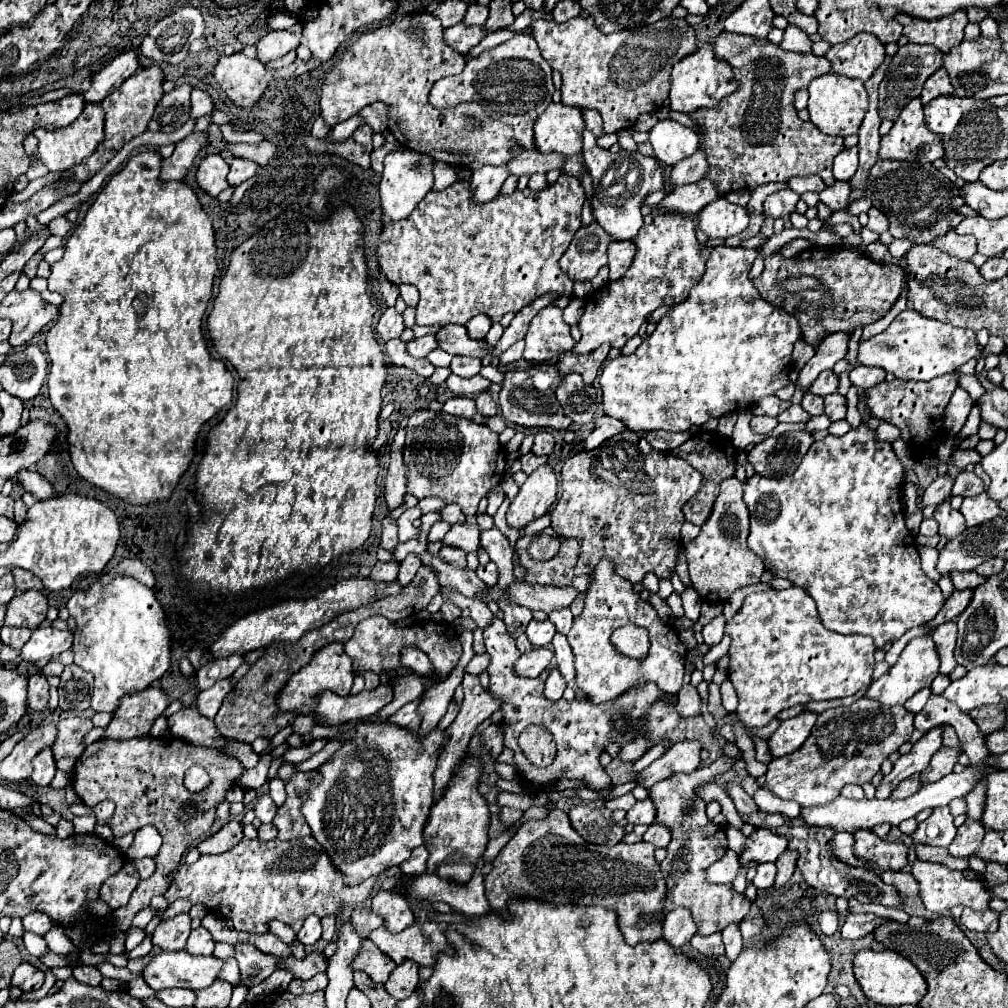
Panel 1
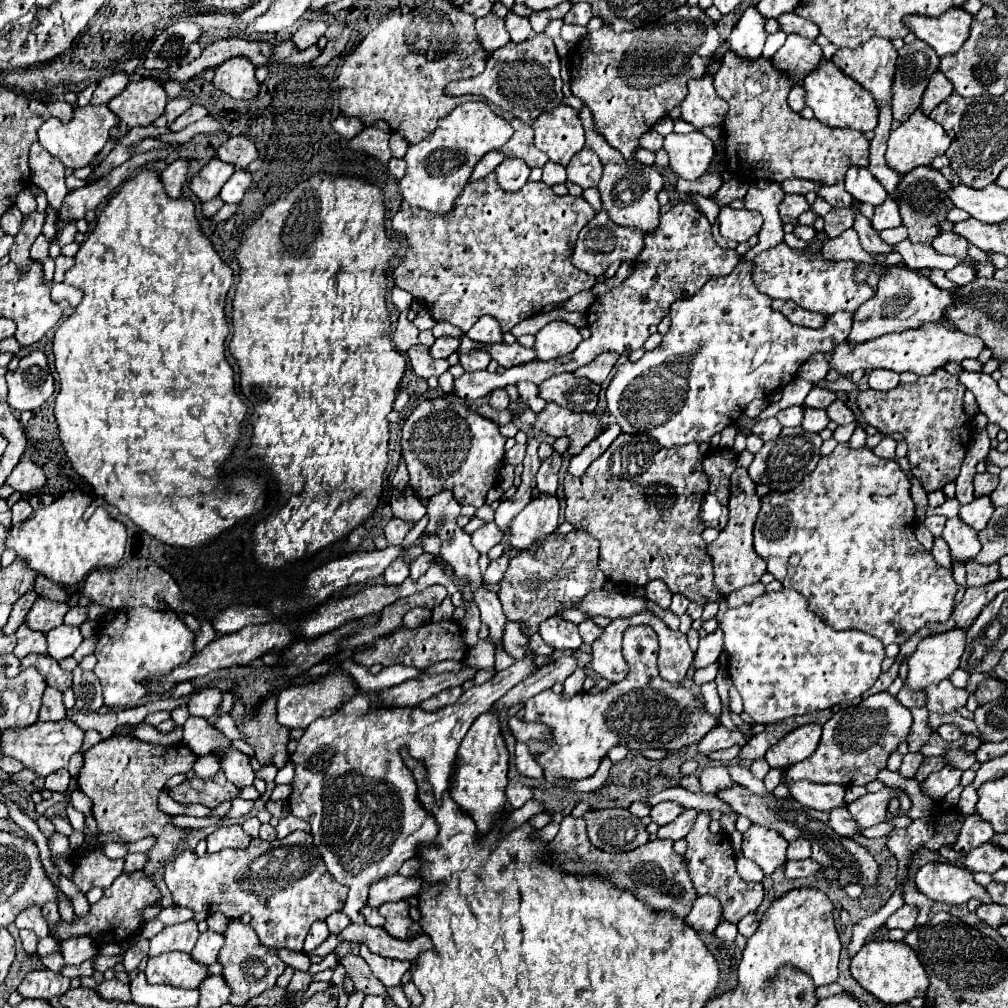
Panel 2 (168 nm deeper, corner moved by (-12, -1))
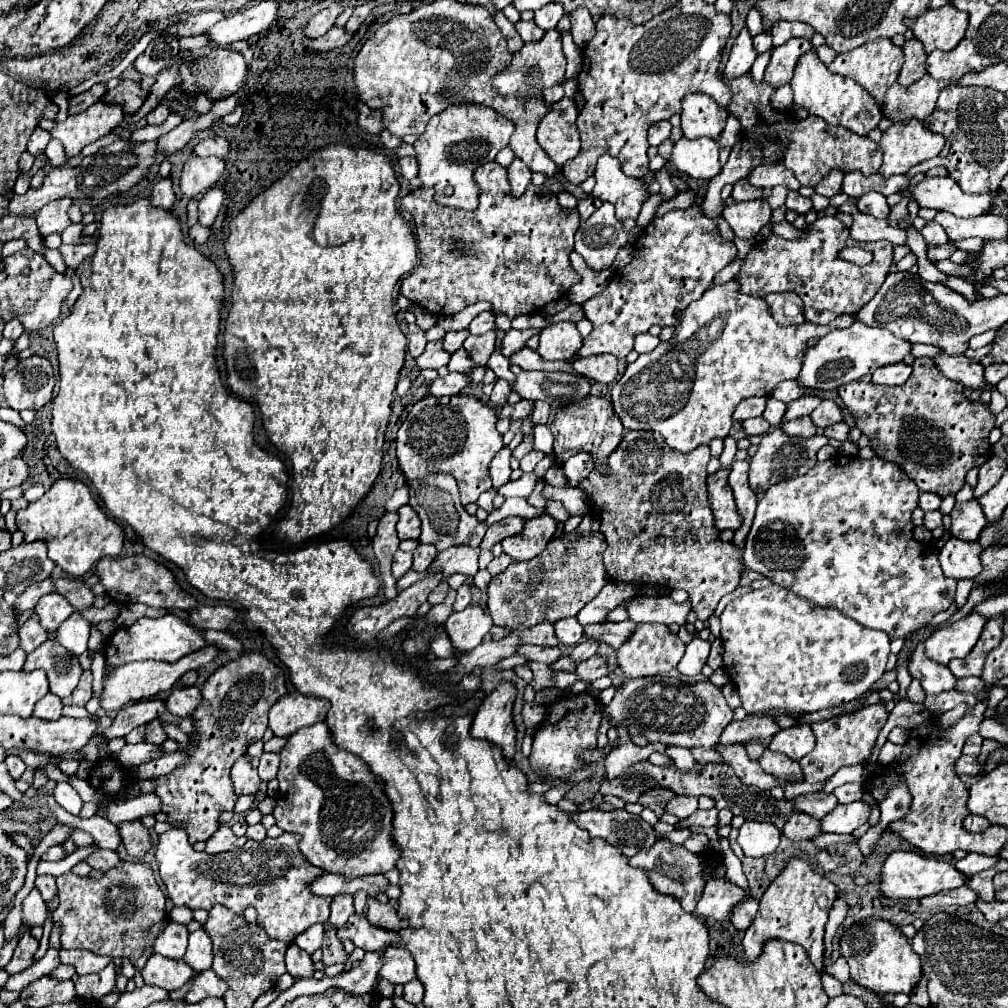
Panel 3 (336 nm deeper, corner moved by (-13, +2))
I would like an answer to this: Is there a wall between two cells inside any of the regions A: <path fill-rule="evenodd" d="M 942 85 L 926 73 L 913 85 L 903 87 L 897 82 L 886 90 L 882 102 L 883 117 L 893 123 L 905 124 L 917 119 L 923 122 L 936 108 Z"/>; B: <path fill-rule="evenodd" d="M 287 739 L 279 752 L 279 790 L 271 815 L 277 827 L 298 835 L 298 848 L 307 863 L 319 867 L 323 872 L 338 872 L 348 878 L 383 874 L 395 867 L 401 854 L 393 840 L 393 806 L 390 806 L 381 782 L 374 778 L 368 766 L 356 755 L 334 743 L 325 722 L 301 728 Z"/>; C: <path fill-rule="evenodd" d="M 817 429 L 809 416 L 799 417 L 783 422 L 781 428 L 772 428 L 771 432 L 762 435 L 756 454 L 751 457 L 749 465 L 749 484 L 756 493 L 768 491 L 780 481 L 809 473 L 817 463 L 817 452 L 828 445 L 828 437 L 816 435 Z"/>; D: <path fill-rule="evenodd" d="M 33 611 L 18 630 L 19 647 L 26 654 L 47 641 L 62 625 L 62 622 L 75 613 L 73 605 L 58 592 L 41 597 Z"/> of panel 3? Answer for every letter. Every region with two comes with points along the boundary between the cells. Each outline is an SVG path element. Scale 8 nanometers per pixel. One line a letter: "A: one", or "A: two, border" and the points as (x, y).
A: one
B: one
C: two, border (781, 427), (789, 436), (809, 437), (815, 434)
D: two, border (35, 611), (39, 623), (51, 635)

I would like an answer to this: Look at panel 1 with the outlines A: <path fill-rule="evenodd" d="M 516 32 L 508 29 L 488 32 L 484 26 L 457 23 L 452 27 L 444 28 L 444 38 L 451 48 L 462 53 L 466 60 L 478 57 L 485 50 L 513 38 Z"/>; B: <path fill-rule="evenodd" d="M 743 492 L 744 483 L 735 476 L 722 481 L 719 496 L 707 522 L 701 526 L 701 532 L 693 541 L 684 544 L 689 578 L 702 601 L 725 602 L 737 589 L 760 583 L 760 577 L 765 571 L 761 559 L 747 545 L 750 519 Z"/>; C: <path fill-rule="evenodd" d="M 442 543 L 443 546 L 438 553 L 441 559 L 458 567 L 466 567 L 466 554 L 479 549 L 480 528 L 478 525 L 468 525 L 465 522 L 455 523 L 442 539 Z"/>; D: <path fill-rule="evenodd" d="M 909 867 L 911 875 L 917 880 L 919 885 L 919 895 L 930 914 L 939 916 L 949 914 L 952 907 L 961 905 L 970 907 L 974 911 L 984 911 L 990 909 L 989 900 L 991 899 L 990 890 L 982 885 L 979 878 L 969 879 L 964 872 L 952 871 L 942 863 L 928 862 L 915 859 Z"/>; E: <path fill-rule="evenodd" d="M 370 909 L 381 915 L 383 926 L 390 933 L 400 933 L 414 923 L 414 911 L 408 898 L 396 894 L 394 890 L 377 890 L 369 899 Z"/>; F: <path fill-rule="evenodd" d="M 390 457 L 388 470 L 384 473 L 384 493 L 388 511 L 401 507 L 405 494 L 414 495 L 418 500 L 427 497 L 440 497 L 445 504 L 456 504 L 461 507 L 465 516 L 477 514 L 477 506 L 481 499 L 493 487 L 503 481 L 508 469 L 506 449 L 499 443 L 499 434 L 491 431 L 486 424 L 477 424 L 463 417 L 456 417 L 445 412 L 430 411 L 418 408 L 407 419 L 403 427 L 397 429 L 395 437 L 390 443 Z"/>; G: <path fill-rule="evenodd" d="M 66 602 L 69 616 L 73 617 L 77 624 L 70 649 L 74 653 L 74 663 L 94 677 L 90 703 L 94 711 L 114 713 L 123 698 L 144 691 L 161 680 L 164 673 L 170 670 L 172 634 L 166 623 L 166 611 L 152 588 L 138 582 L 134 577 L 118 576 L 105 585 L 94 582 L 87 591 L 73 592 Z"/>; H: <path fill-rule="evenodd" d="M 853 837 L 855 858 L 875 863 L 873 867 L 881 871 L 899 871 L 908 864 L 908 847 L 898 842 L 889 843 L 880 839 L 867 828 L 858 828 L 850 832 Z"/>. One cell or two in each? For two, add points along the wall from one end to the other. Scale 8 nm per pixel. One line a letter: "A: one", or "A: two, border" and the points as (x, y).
A: two, border (488, 32), (476, 45), (464, 55)
B: one
C: two, border (443, 545), (457, 546), (466, 553)
D: one
E: one
F: two, border (404, 427), (405, 436), (402, 461), (405, 467), (405, 490), (407, 492)
G: one
H: one

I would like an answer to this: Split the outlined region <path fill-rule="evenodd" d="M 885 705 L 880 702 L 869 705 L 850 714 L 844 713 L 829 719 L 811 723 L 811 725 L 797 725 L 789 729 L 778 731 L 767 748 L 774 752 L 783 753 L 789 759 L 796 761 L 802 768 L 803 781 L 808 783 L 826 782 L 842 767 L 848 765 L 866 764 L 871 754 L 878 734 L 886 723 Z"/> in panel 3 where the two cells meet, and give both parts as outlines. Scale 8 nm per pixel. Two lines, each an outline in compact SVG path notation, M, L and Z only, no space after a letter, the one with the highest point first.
M880 702L850 714L844 713L811 723L809 727L814 734L816 745L810 754L806 754L800 761L797 761L802 768L803 781L808 783L826 782L827 778L834 776L844 766L866 764L866 760L877 741L876 738L889 717L884 706Z
M797 725L778 731L767 748L774 752L783 753L794 761L800 761L806 754L813 751L816 741L809 725Z

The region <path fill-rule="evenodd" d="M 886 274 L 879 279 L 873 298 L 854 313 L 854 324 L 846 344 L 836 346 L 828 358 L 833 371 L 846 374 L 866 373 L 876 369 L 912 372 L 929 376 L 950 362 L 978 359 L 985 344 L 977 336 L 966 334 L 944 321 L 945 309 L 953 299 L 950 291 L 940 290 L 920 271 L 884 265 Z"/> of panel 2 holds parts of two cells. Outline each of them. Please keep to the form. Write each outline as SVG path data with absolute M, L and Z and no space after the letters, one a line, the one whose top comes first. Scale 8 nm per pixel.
M895 265L884 267L886 274L879 279L877 292L854 313L854 324L846 341L850 347L874 340L884 334L918 328L921 323L944 321L945 309L953 302L950 291L940 290L920 271L911 270L909 267L896 268Z
M938 321L938 323L921 323L920 327L906 329L904 332L884 334L855 347L839 344L828 358L828 366L843 376L850 373L855 375L855 370L866 373L876 369L893 370L898 374L912 372L918 377L929 376L950 362L961 363L965 360L978 359L984 348L985 344L977 336L955 329L945 321Z

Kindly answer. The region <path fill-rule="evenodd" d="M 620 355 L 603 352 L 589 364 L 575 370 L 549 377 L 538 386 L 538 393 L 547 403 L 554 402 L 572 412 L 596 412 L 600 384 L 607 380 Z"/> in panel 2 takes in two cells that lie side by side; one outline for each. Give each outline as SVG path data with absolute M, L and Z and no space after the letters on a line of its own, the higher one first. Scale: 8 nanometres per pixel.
M603 352L589 364L585 364L575 370L577 377L591 380L594 384L603 384L607 380L614 364L619 360L620 355L616 352Z
M562 373L549 377L538 386L538 393L547 403L554 402L572 412L596 412L600 384L577 377L574 373Z

